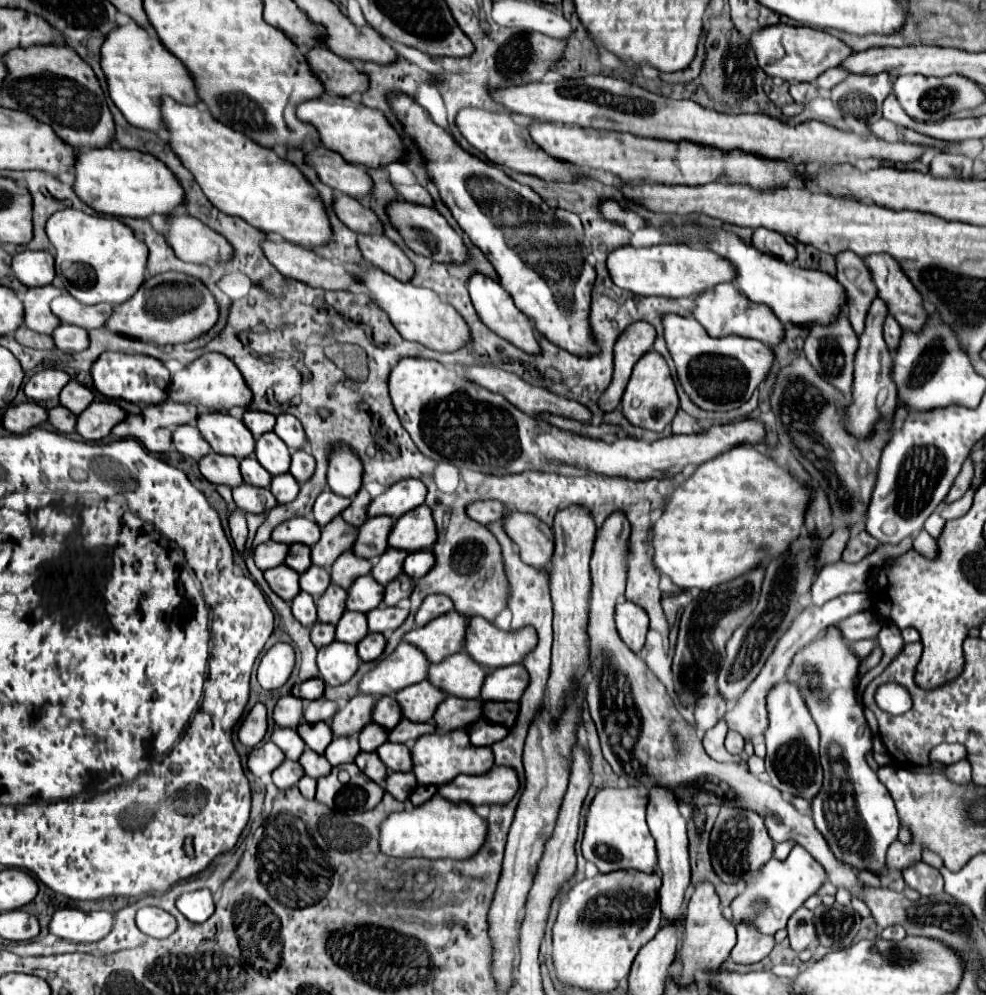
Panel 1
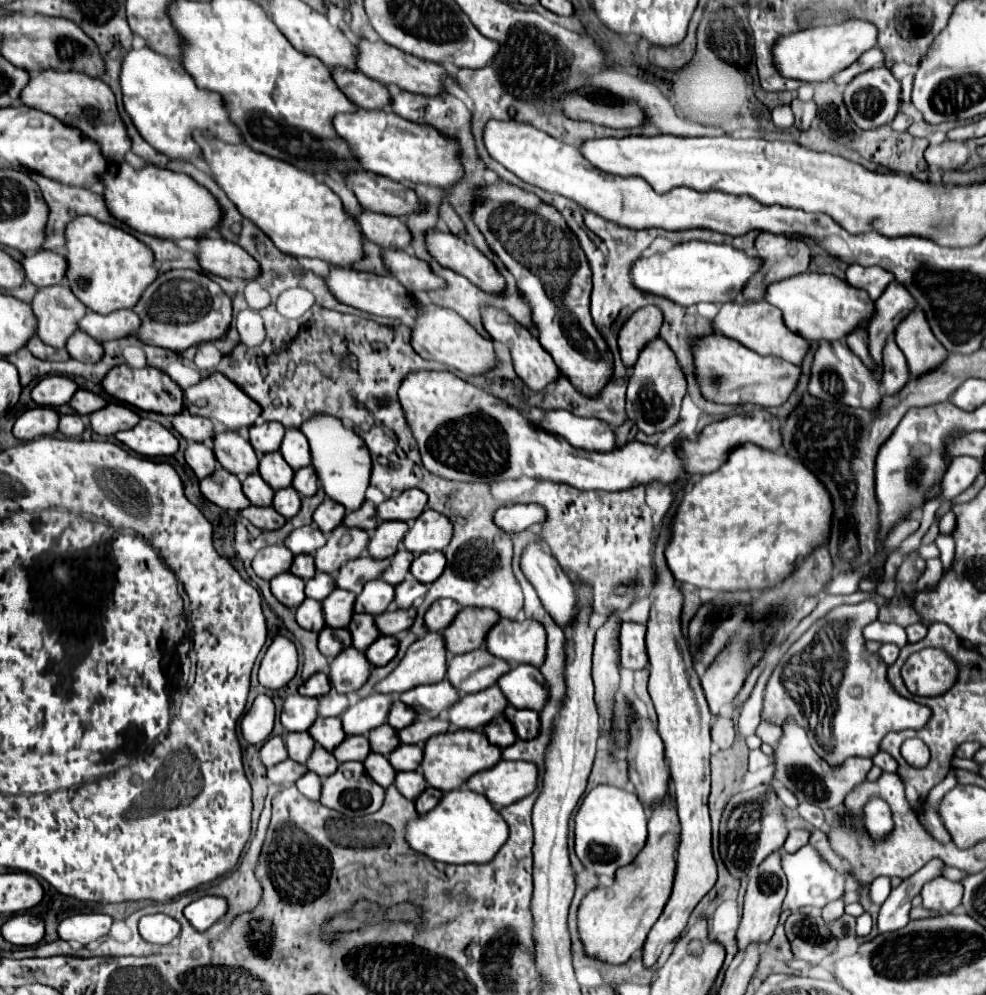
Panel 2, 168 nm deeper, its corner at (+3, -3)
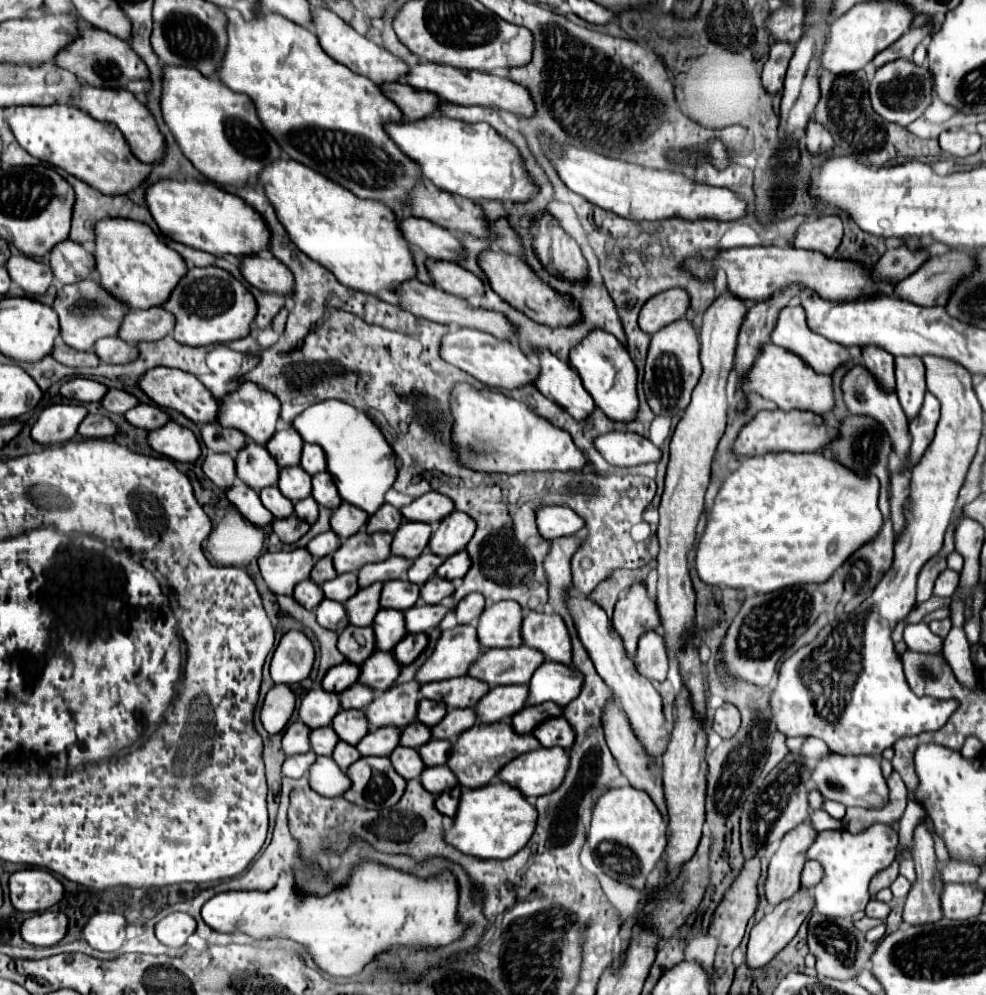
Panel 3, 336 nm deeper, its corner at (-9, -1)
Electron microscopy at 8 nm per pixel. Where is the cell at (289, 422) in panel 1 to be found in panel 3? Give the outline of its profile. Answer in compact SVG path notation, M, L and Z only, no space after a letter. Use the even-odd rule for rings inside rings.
M317 444L303 446L301 468L305 468L309 474L317 474L317 472L325 470L325 454L321 454L321 448Z

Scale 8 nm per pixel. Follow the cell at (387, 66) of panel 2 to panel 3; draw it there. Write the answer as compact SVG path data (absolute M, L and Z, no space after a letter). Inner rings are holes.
M417 62L409 66L409 72L405 74L405 80L409 86L417 90L427 90L437 94L445 102L461 104L461 106L491 106L491 108L505 108L519 116L531 116L533 114L533 100L529 98L529 92L523 86L517 86L515 82L509 82L507 78L487 74L487 72L475 72L475 70L459 70L445 64L433 64L433 62Z

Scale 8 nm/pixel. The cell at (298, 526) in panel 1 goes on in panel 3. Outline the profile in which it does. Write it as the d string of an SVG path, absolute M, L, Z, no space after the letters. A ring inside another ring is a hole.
M329 530L329 532L317 534L313 540L309 540L307 550L311 552L313 558L323 558L323 556L333 554L333 550L337 550L337 546L341 546L341 538L333 530Z

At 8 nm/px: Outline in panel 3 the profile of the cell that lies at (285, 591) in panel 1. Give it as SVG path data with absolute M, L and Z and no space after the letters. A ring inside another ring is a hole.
M307 578L307 580L303 580L303 582L299 582L299 584L295 586L293 598L295 598L301 606L305 606L305 608L309 608L309 610L315 610L325 596L321 594L321 586L317 586L315 582L311 582L311 580Z

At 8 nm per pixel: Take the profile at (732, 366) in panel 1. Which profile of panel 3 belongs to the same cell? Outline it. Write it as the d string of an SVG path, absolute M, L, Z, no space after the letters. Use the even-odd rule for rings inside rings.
M765 342L745 374L741 378L741 392L743 394L759 394L765 400L771 400L781 410L809 410L815 414L821 414L829 408L833 408L833 390L831 390L831 376L817 374L811 366L807 366L801 358L797 358L793 352L783 350L779 346L773 346L771 342Z

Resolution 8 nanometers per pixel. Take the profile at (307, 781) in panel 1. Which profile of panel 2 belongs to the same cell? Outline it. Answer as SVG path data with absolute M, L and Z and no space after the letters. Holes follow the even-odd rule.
M307 772L303 774L295 786L301 790L303 796L307 796L309 800L319 800L321 796L321 778L315 774L315 772Z

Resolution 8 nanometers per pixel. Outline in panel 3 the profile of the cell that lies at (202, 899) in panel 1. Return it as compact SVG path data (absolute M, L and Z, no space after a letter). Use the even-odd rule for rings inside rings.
M363 862L353 870L351 882L347 888L337 890L325 898L297 898L293 892L293 876L291 872L283 872L279 878L279 884L269 892L257 892L257 890L229 890L213 896L205 906L201 908L201 918L207 926L211 926L217 932L243 932L253 938L269 938L269 936L283 936L293 938L295 942L303 944L311 954L313 960L331 976L355 976L361 972L361 968L371 962L371 958L389 948L391 944L403 944L403 946L441 946L449 944L455 938L459 938L465 930L463 924L455 918L457 910L457 884L449 872L445 872L439 878L431 880L419 880L417 876L385 868L379 864Z

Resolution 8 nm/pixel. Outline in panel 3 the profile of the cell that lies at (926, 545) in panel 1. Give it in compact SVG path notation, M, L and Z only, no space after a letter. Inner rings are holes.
M947 568L935 580L935 592L933 594L935 596L943 596L943 598L951 598L955 588L957 588L957 584L959 584L959 572Z

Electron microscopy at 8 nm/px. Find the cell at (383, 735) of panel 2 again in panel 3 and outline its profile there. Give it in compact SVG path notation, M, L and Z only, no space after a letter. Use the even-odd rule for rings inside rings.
M411 722L409 726L405 726L401 730L401 738L399 738L399 744L401 746L407 746L407 748L419 748L423 746L425 742L429 742L429 726L423 726L421 722Z

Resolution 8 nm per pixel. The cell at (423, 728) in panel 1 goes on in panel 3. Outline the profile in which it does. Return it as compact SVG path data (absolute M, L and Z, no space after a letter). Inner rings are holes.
M447 710L445 718L431 726L431 738L433 740L453 740L457 738L457 734L469 730L473 724L477 722L475 710Z

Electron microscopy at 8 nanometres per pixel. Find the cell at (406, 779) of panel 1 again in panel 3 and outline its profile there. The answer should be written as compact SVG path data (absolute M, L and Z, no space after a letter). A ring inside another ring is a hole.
M433 766L433 768L425 768L419 776L421 786L431 792L433 796L439 796L445 790L451 790L453 786L457 786L457 780L453 778L453 772L447 770L447 766Z

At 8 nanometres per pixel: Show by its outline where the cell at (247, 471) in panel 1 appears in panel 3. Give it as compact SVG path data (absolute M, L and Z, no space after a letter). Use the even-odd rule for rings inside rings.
M277 486L263 488L263 490L259 492L259 496L261 496L261 502L265 504L265 508L267 508L275 518L287 518L287 516L293 514L293 502L291 502L289 498L285 498Z

